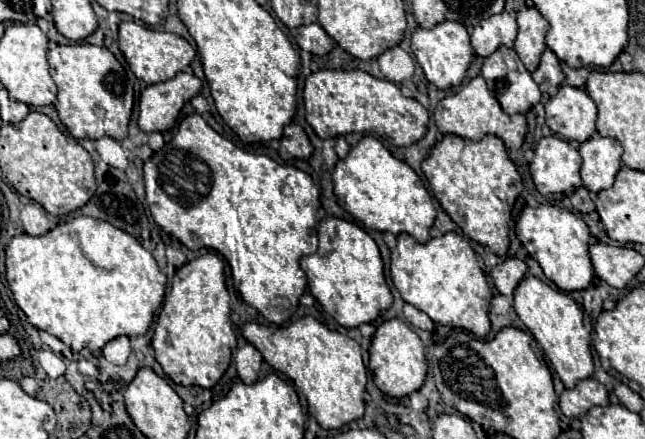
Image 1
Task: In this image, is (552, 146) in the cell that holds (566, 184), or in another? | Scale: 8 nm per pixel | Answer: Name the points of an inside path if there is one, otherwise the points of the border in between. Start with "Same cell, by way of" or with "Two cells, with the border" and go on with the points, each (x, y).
Same cell, by way of (560, 165)

